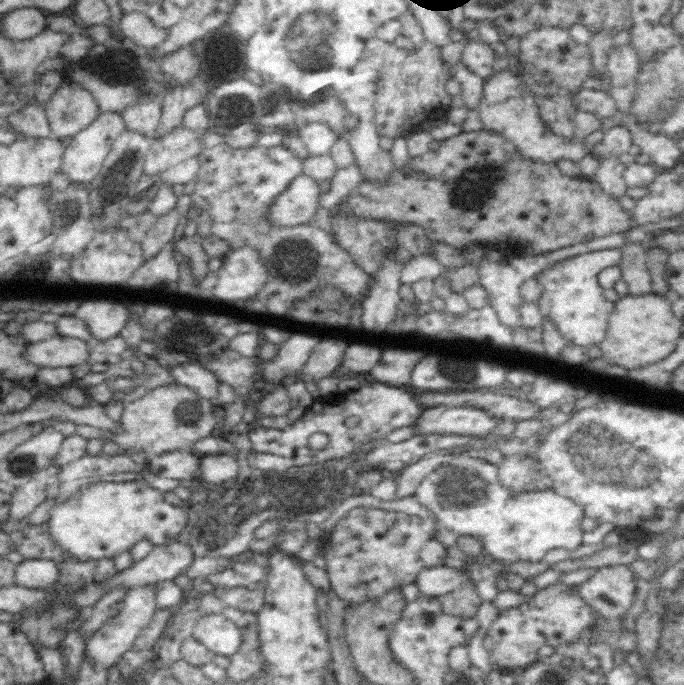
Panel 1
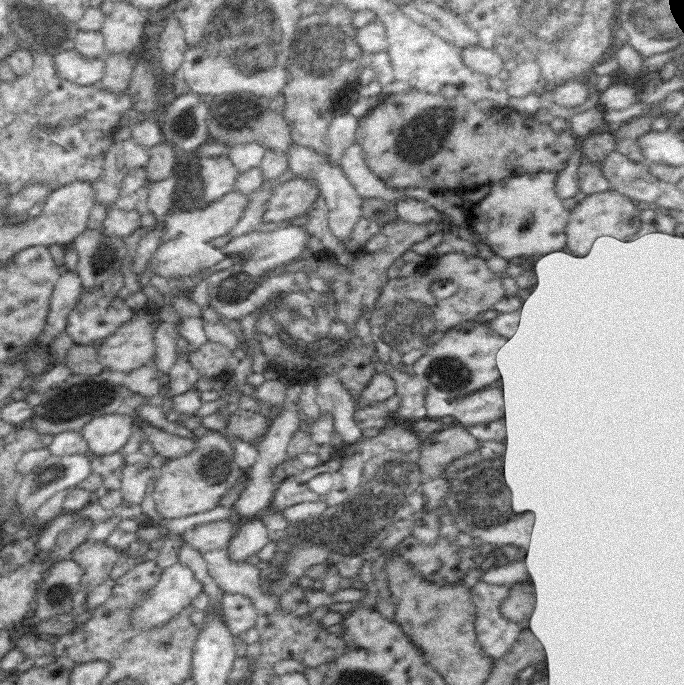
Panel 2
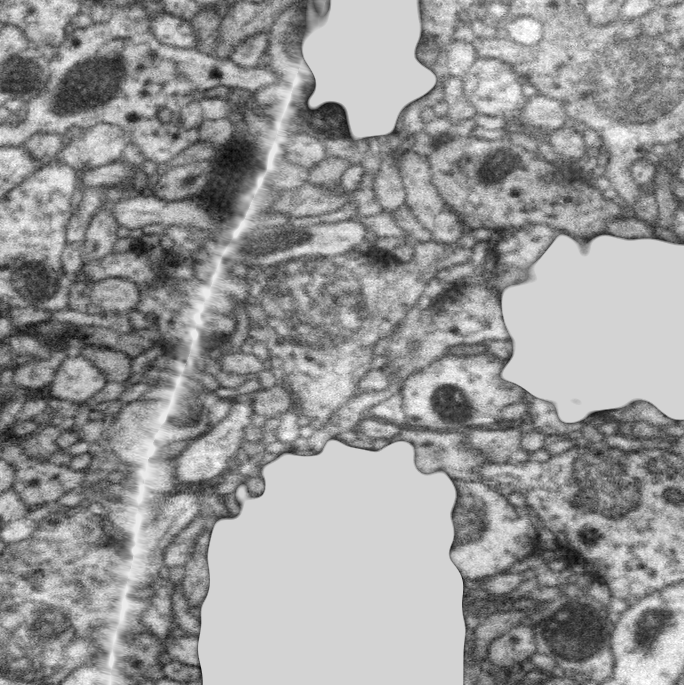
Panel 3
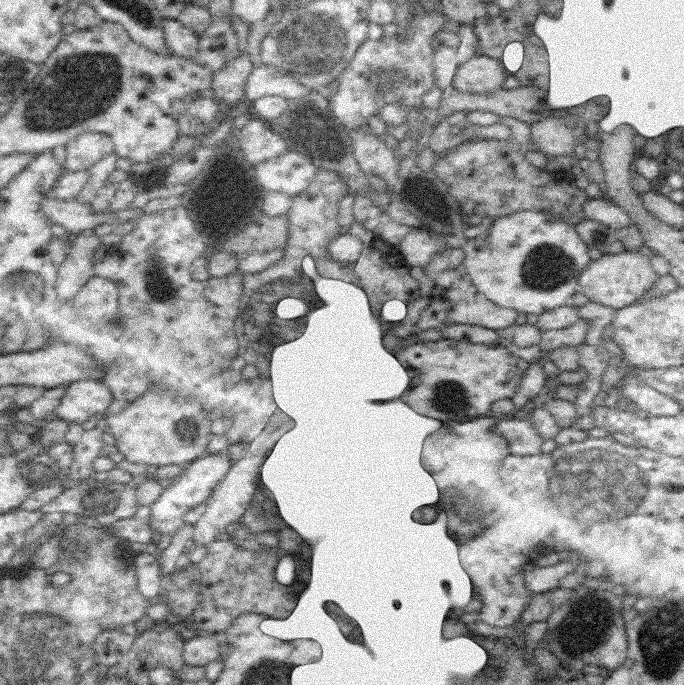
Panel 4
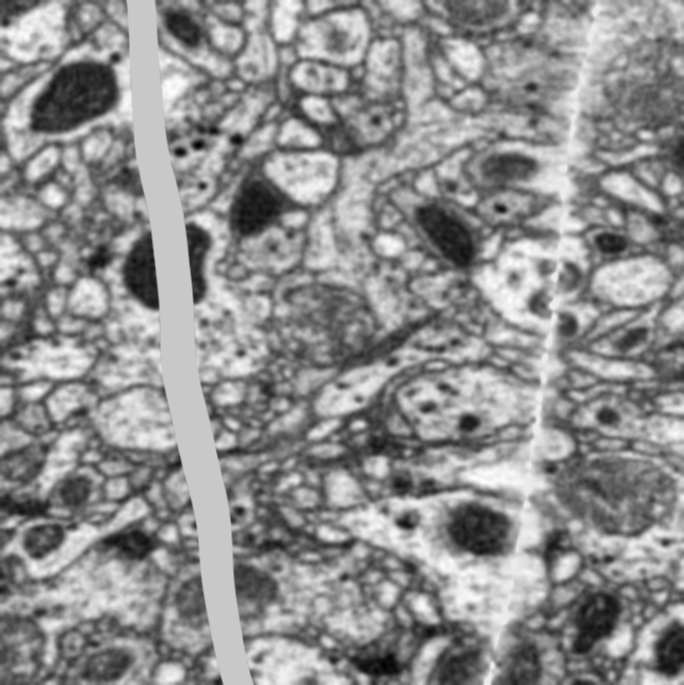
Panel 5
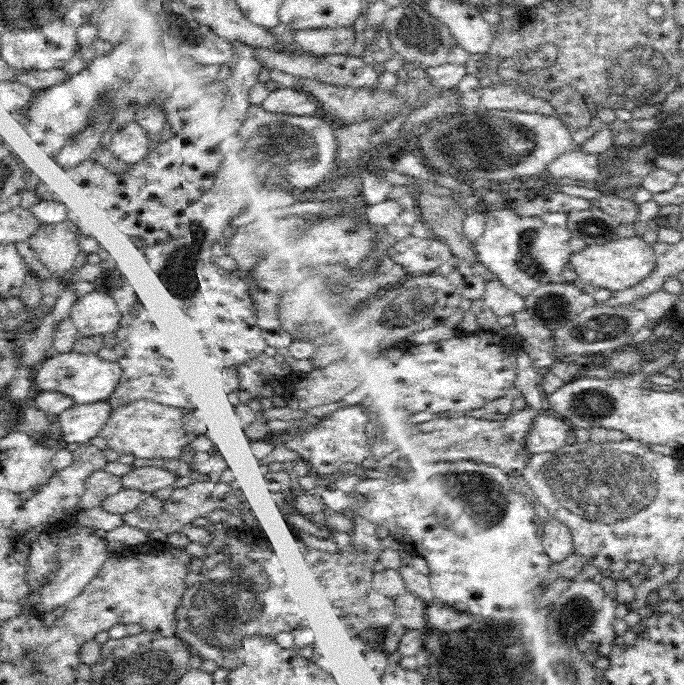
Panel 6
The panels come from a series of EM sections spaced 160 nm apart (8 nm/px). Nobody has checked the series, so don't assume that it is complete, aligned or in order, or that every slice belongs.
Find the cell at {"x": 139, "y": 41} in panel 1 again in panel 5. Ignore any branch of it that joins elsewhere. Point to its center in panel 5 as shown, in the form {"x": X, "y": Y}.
{"x": 230, "y": 39}

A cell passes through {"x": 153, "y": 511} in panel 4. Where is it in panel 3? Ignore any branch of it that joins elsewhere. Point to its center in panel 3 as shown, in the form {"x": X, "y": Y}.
{"x": 203, "y": 463}

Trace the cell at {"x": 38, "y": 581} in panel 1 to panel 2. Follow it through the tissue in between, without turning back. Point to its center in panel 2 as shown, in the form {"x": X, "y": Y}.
{"x": 84, "y": 678}

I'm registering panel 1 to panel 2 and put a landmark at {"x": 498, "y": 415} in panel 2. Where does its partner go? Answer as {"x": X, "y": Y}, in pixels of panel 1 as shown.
{"x": 500, "y": 427}

